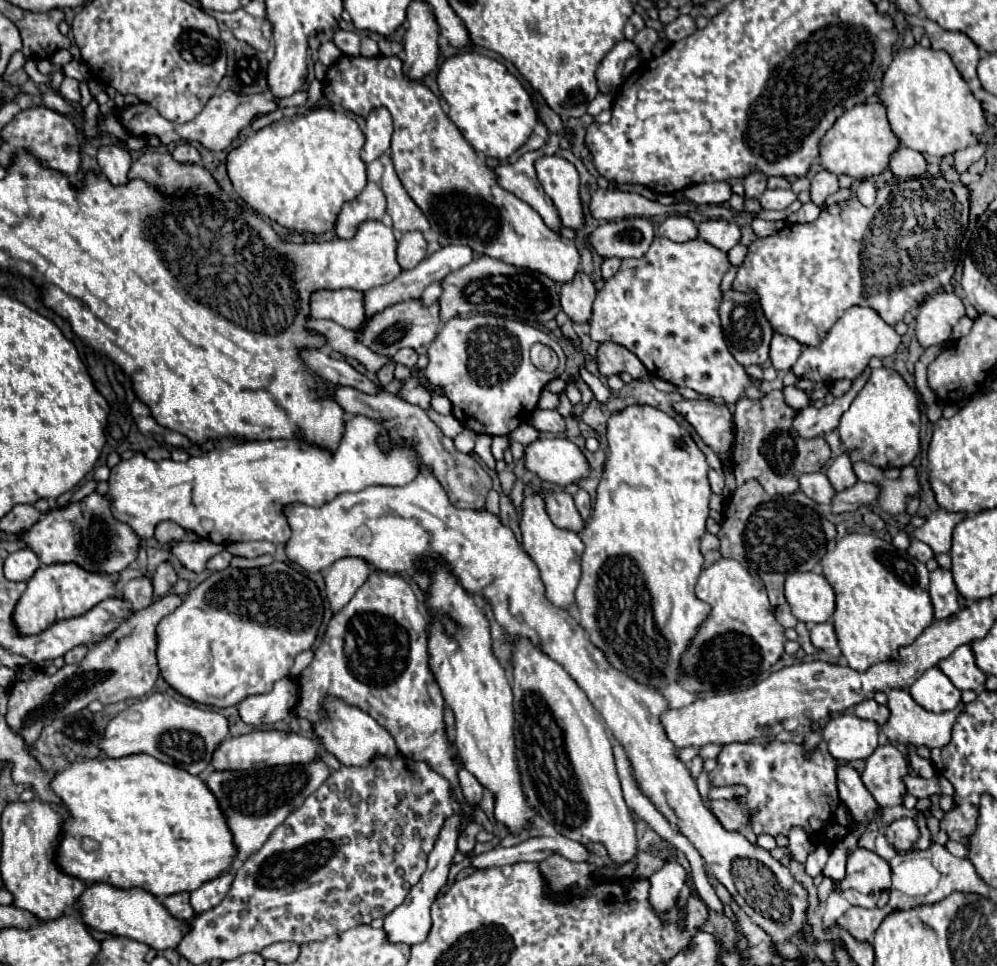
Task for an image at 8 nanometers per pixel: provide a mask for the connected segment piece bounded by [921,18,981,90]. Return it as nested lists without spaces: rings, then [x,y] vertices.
[[[923,18],[921,26],[925,28],[929,40],[931,40],[931,48],[935,50],[945,50],[955,68],[961,72],[961,76],[965,78],[971,90],[981,88],[981,83],[977,76],[977,66],[979,62],[979,48],[973,44],[973,40],[963,34],[963,32],[949,32],[943,30],[939,24]]]

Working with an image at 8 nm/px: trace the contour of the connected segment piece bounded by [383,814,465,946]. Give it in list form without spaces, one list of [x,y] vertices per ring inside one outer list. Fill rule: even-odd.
[[[453,814],[445,820],[441,832],[439,832],[439,838],[435,842],[435,848],[433,852],[429,854],[429,860],[427,860],[427,870],[425,874],[421,876],[419,884],[415,884],[415,888],[411,888],[411,892],[407,894],[405,902],[401,906],[397,906],[391,914],[385,916],[385,932],[387,932],[387,938],[391,942],[403,942],[403,944],[419,944],[427,938],[429,930],[431,930],[431,916],[429,916],[429,908],[431,904],[435,902],[435,896],[439,892],[439,888],[447,882],[447,874],[449,874],[449,866],[451,866],[451,858],[453,854],[457,852],[457,836],[459,836],[459,828],[465,820],[465,814]]]

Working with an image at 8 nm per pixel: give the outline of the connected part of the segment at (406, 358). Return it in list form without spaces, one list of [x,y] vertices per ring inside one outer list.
[[[401,348],[395,356],[393,356],[393,360],[397,362],[397,364],[403,364],[403,366],[413,366],[415,362],[417,362],[417,352],[413,350],[413,348]]]

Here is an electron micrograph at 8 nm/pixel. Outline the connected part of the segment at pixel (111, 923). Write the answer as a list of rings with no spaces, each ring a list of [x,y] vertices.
[[[93,884],[81,894],[77,904],[79,904],[79,910],[83,912],[83,922],[89,924],[91,928],[143,942],[155,950],[177,948],[181,938],[191,930],[189,922],[169,914],[169,910],[151,892],[143,888],[121,890],[109,884]]]

